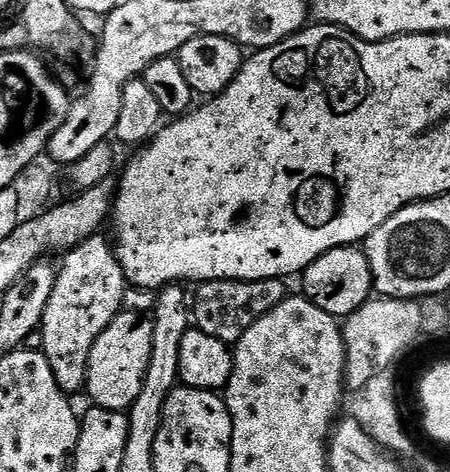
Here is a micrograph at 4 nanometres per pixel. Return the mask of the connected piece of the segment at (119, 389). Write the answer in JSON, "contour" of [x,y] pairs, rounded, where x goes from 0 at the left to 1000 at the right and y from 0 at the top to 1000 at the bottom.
{"contour":[[[267,659],[262,669],[242,682],[242,691],[207,725],[207,742],[198,750],[198,784],[193,786],[191,837],[202,837],[200,854],[216,864],[282,873],[304,852],[304,835],[313,835],[313,818],[322,818],[322,792],[331,784],[331,750],[340,750],[340,676],[333,667],[316,669],[309,661]]]}

